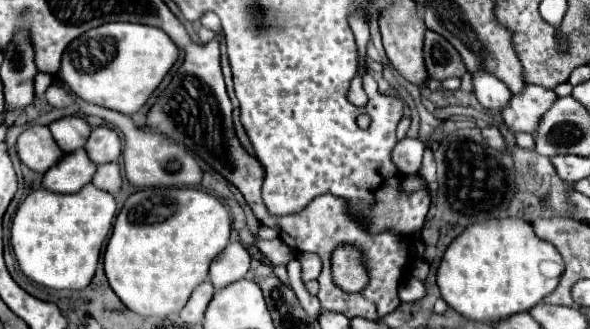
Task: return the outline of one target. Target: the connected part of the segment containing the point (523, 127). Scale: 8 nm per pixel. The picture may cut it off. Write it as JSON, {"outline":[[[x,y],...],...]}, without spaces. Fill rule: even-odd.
{"outline":[[[526,85],[522,93],[512,95],[510,103],[502,109],[502,119],[510,131],[534,133],[538,119],[550,109],[554,101],[554,91],[538,85]]]}

